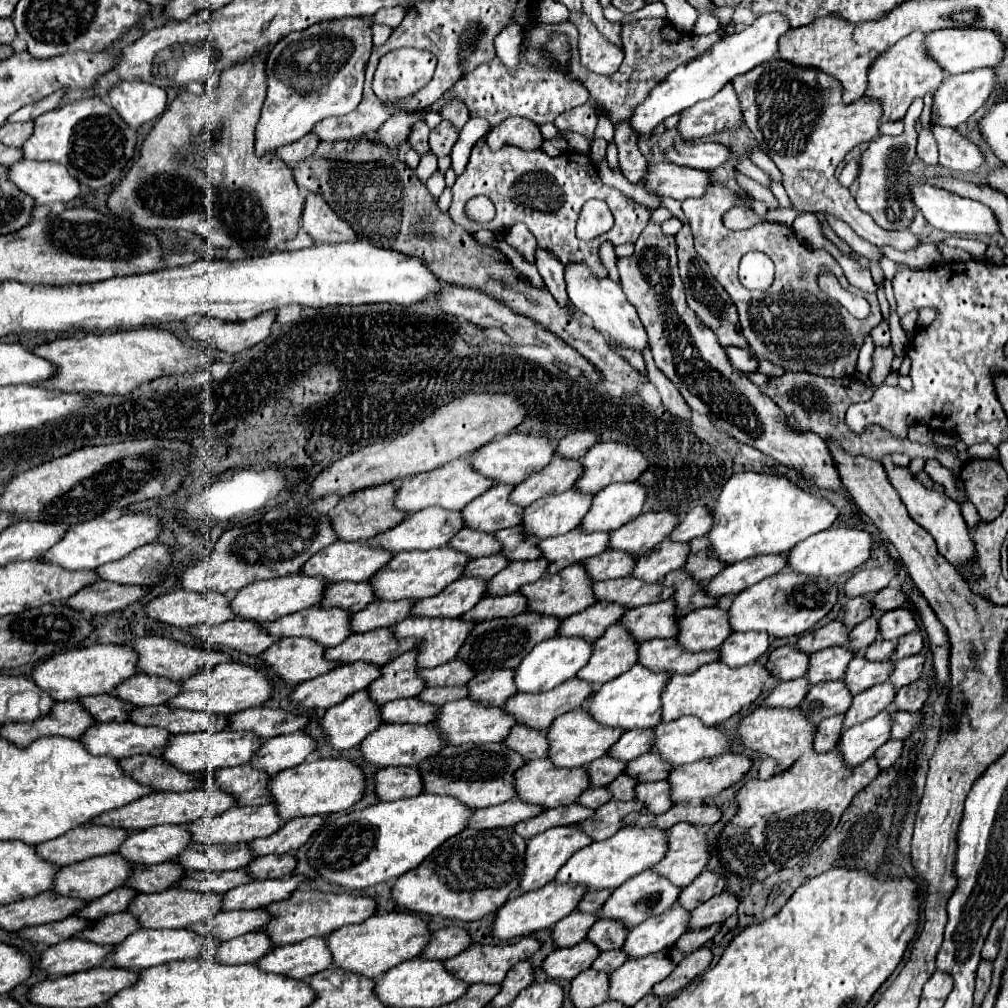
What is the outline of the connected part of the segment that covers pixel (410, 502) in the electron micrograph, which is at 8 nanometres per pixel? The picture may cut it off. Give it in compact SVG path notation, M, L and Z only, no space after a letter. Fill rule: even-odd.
M458 458L458 460L448 462L446 466L440 466L438 470L430 470L426 474L416 474L416 476L404 478L396 488L394 506L396 506L396 510L406 512L406 514L414 514L414 512L430 508L430 506L440 506L444 510L462 510L462 506L466 506L478 494L486 492L490 486L492 486L492 482L488 478L480 476L478 472L474 472L470 468L470 460Z

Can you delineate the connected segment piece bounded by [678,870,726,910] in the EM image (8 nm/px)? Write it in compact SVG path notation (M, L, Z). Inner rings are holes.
M704 870L694 882L690 882L688 886L682 888L682 892L678 896L678 904L684 910L694 910L696 906L700 906L702 902L706 902L708 898L720 894L724 890L724 886L726 886L724 878L720 878L714 872Z

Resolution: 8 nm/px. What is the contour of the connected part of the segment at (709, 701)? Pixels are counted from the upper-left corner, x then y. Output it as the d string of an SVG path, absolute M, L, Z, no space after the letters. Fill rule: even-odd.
M722 662L704 664L692 674L678 676L674 674L662 692L662 720L672 722L674 718L694 714L702 720L704 726L714 726L728 720L732 714L740 712L744 706L750 706L762 690L762 684L770 678L768 670L762 664L748 664L740 668L728 668Z

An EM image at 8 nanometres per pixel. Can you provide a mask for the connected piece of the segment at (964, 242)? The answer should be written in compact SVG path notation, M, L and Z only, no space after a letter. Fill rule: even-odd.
M946 238L944 244L954 246L954 248L962 248L962 250L966 250L968 254L972 254L974 258L978 258L978 260L984 258L984 252L986 252L986 248L988 248L984 242L972 240L972 238Z

